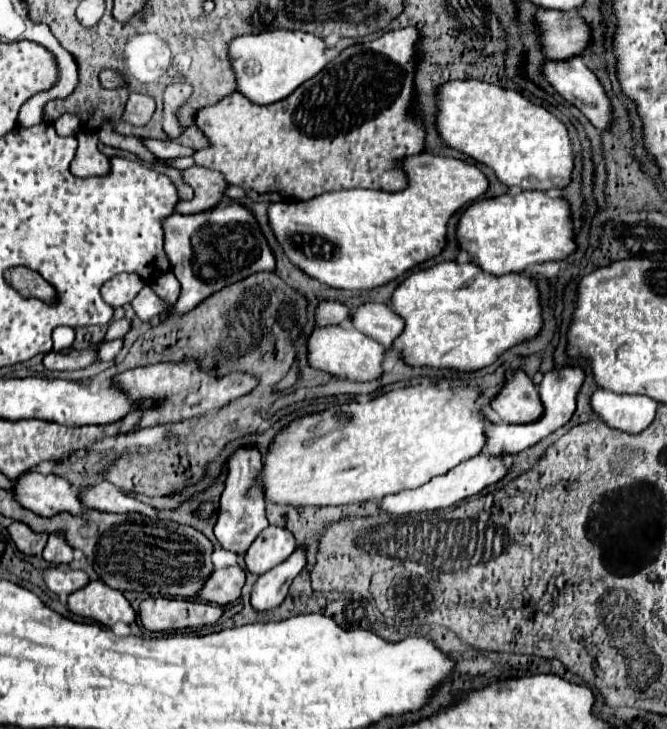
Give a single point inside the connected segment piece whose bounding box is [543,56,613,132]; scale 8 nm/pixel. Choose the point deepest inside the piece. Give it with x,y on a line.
572,79

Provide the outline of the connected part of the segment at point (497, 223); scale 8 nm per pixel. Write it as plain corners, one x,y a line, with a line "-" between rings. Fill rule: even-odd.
539,190
517,196
503,194
471,204
459,220
457,236
461,248
473,254
471,260
497,276
521,272
531,264
565,260
577,250
571,204
565,198
551,198

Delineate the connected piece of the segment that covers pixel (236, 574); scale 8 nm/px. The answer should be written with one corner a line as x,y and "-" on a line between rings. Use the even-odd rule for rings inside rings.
239,566
215,570
211,578
205,582
199,598
205,602
225,606
225,604
235,602
241,596
243,584
245,584
245,572

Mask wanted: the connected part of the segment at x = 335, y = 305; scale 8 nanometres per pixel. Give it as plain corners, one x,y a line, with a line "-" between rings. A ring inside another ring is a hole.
321,302
317,306
317,326
331,326
331,324
345,324
349,322
351,310
341,302

